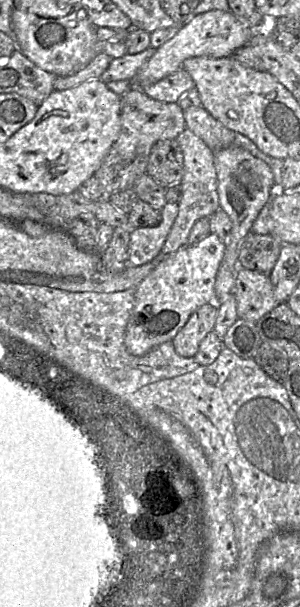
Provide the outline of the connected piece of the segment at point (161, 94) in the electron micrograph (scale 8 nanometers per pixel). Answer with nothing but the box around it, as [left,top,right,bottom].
[139,68,195,103]

